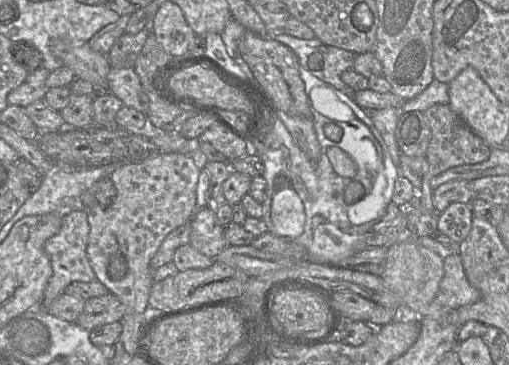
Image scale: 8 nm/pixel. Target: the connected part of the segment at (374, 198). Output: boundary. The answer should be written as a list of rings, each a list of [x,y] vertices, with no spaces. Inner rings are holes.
[[[380,161],[378,175],[371,192],[364,200],[348,207],[347,214],[352,225],[358,226],[377,219],[380,220],[388,205],[383,196],[386,185],[384,163]]]

